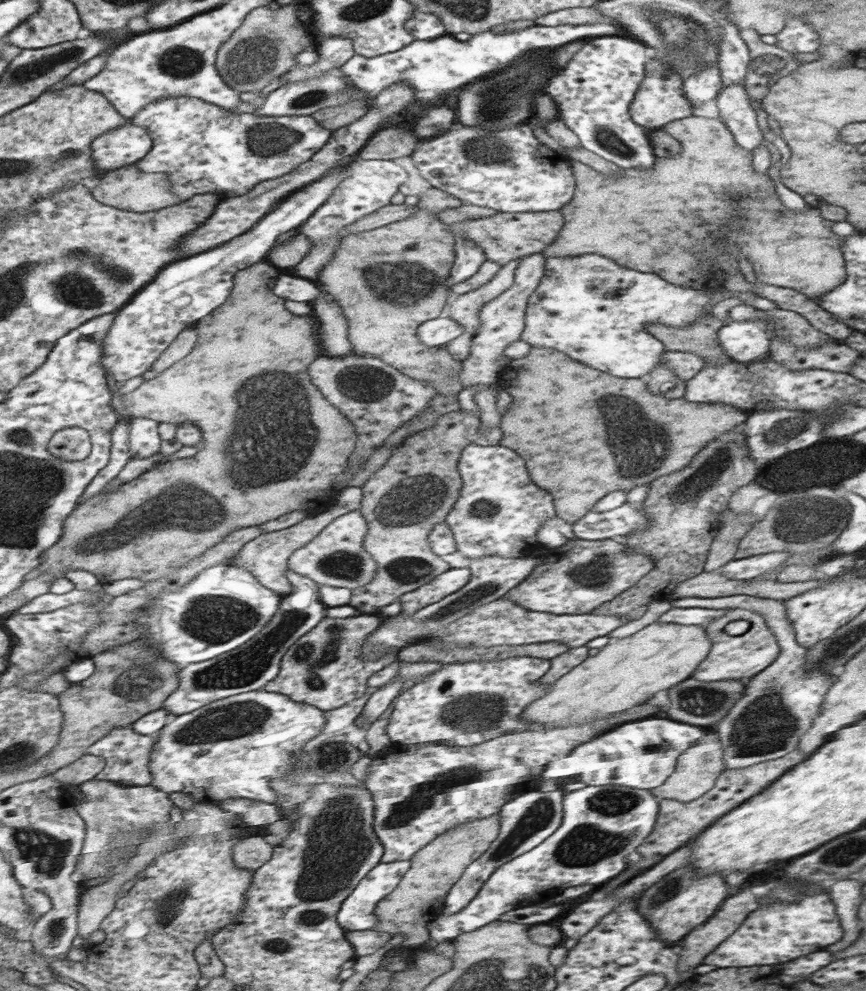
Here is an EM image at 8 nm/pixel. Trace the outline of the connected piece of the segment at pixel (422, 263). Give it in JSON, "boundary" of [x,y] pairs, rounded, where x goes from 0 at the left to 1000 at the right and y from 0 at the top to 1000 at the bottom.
{"boundary":[[[486,212],[484,216],[460,222],[450,228],[404,236],[404,240],[395,244],[393,254],[388,256],[383,266],[376,268],[370,281],[370,287],[376,287],[379,296],[395,309],[404,325],[402,341],[408,348],[408,357],[439,361],[478,383],[492,383],[502,393],[503,400],[491,412],[494,412],[494,417],[473,424],[467,446],[490,434],[501,432],[501,428],[510,420],[531,414],[528,399],[537,394],[531,384],[533,365],[524,363],[516,349],[497,350],[483,338],[483,331],[487,326],[506,321],[510,311],[520,307],[520,277],[528,264],[528,244],[529,238],[524,238],[524,230],[507,221],[506,213],[498,216],[497,213]]]}

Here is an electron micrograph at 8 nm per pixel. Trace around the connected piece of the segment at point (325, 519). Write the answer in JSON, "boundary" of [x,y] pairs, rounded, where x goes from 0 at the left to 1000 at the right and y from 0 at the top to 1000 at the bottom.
{"boundary":[[[381,508],[375,517],[371,517],[361,522],[356,522],[352,527],[337,531],[336,533],[306,539],[288,547],[275,559],[275,566],[283,570],[303,589],[309,593],[316,594],[316,597],[324,598],[327,601],[335,600],[339,597],[338,586],[334,582],[334,565],[336,561],[349,552],[360,548],[372,540],[376,533],[381,532],[389,523],[404,517],[404,511],[391,511],[388,508]]]}

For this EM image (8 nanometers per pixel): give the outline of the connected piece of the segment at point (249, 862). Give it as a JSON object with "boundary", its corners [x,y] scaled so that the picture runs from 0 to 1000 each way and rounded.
{"boundary":[[[291,839],[270,855],[270,868],[275,876],[296,880],[316,866],[318,854],[303,839]]]}

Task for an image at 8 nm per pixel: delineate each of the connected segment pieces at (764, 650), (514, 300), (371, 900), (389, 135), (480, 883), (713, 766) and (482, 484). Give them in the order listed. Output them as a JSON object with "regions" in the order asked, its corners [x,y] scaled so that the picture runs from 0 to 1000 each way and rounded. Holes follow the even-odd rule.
{"regions":[[[[844,614],[834,621],[813,631],[820,638],[820,646],[824,646],[824,658],[820,658],[820,664],[811,668],[806,678],[801,678],[801,684],[808,688],[829,688],[829,686],[866,685],[871,681],[879,680],[885,673],[891,672],[902,660],[902,652],[896,641],[887,634],[887,626],[878,619],[866,615]],[[848,626],[863,626],[866,628],[864,637],[852,642],[836,640],[836,633]]],[[[626,255],[602,259],[592,289],[587,294],[575,298],[575,301],[557,308],[553,315],[557,329],[555,333],[552,333],[552,337],[547,338],[545,349],[547,352],[546,359],[553,368],[574,370],[579,359],[582,358],[582,352],[590,345],[600,342],[600,338],[606,333],[606,315],[610,313],[611,302],[624,289],[625,283],[629,281],[632,264],[633,261]]],[[[475,868],[455,869],[435,872],[432,880],[413,892],[413,900],[400,908],[395,920],[391,921],[393,932],[401,939],[425,939],[436,934],[432,916],[441,906],[448,906],[453,898],[463,890],[464,882],[473,877]]],[[[454,126],[430,137],[411,158],[420,161],[455,161],[464,157],[475,157],[484,142],[476,129]]],[[[649,795],[634,799],[615,797],[603,800],[603,803],[594,804],[594,807],[583,811],[580,819],[575,819],[579,827],[577,842],[566,852],[565,858],[554,863],[545,872],[542,872],[537,882],[528,889],[528,892],[524,892],[523,897],[518,899],[514,912],[509,915],[509,923],[517,925],[537,918],[551,905],[552,899],[565,889],[566,884],[576,875],[580,875],[580,872],[605,863],[606,860],[628,850],[648,832],[649,803],[651,803]]],[[[815,741],[801,753],[783,763],[783,775],[778,775],[778,781],[770,785],[762,794],[753,795],[751,798],[762,807],[776,805],[786,807],[789,810],[801,808],[826,793],[827,786],[838,776],[838,771],[834,765],[836,765],[836,756],[834,750],[829,747],[829,743]]],[[[548,444],[533,456],[529,472],[536,481],[537,490],[533,491],[532,503],[529,503],[527,511],[518,517],[514,529],[523,537],[528,555],[540,561],[543,565],[565,561],[603,562],[605,555],[612,549],[622,547],[621,538],[628,532],[629,526],[643,521],[640,503],[612,484],[605,464],[589,452],[579,448],[573,448],[573,450],[553,449]]]]}

